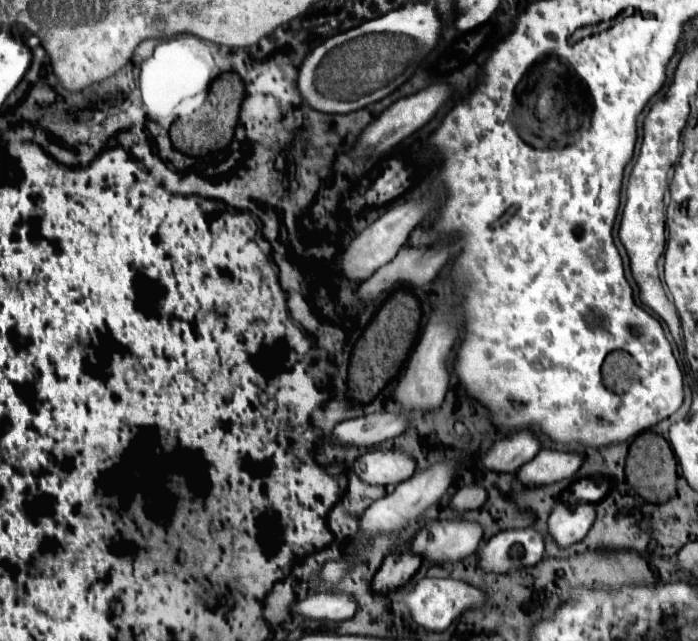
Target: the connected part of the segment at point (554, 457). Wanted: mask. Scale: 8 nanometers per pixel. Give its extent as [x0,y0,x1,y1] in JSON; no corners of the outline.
[517,449,581,487]

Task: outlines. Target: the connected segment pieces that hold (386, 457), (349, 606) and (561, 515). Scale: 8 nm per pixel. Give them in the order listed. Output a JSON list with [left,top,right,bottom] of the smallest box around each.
[[353,451,415,485],[291,593,357,621],[547,505,595,549]]

